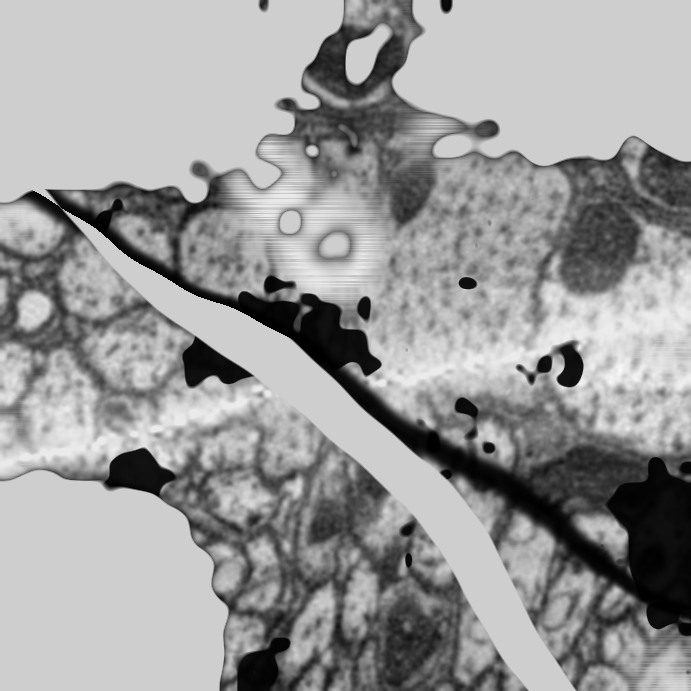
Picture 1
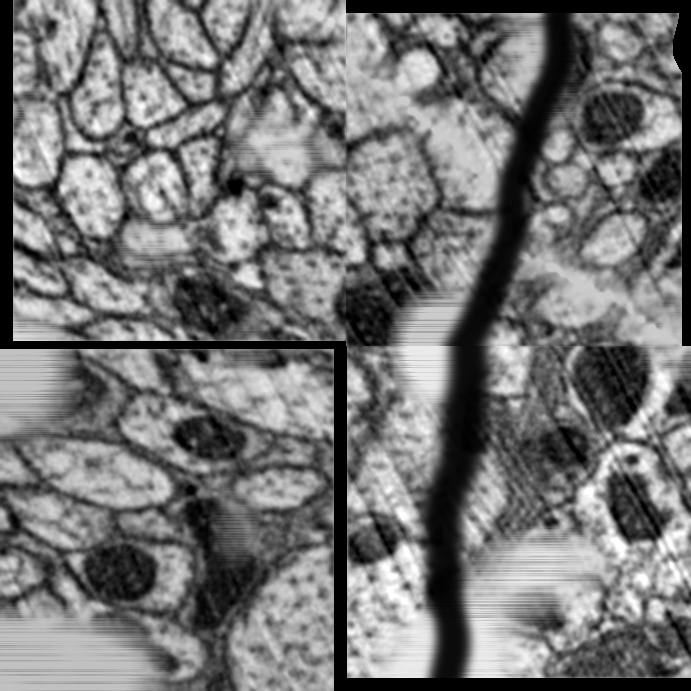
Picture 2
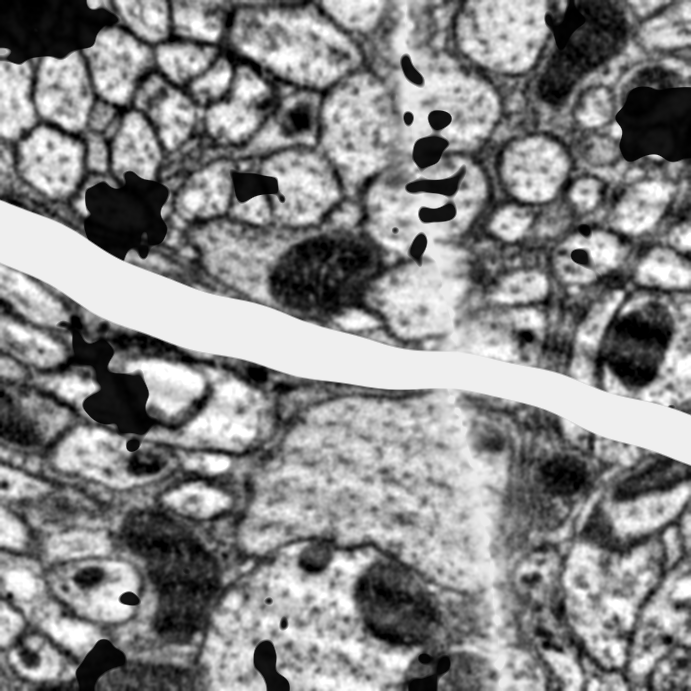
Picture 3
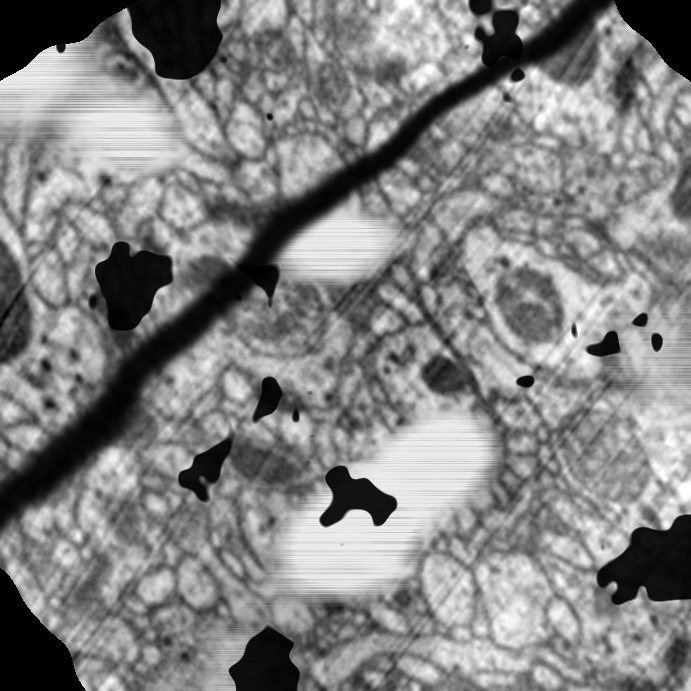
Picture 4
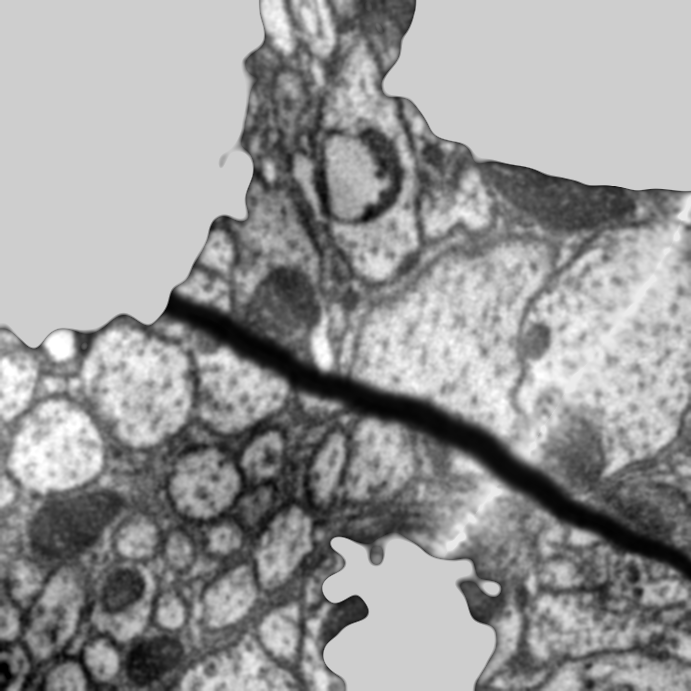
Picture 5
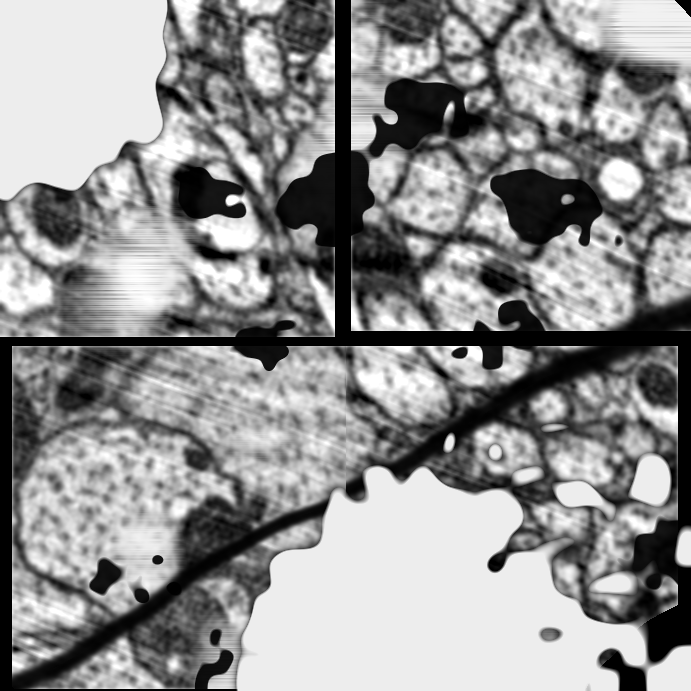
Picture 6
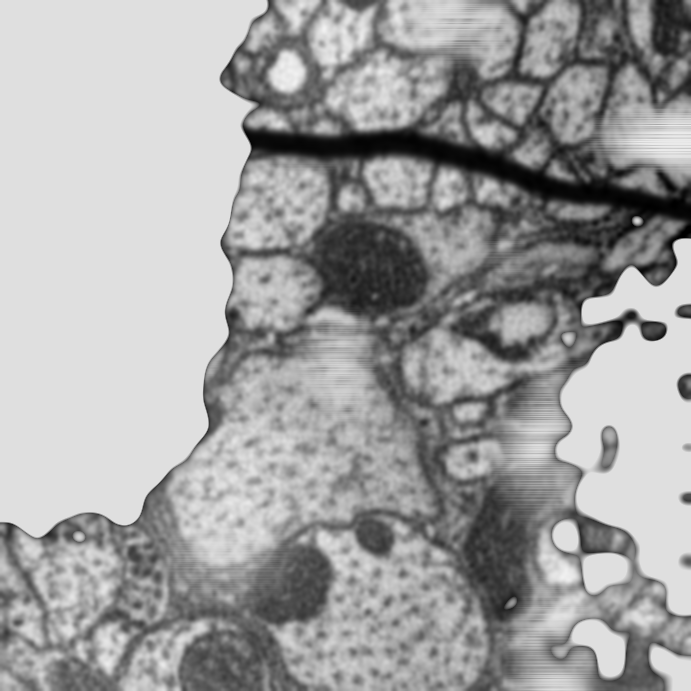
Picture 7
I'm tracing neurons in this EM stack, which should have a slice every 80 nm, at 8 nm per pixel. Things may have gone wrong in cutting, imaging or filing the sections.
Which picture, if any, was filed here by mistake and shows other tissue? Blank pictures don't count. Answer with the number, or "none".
4

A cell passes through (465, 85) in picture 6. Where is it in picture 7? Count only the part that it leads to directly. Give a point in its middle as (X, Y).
(488, 134)

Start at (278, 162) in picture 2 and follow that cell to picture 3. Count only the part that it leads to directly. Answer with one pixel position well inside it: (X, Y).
(230, 122)

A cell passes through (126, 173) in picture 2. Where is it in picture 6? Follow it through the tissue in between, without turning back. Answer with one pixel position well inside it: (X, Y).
(356, 51)

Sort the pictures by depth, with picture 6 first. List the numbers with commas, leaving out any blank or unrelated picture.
6, 5, 3, 7, 1, 2

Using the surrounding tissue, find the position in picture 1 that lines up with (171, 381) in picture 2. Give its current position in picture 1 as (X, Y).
(396, 521)

